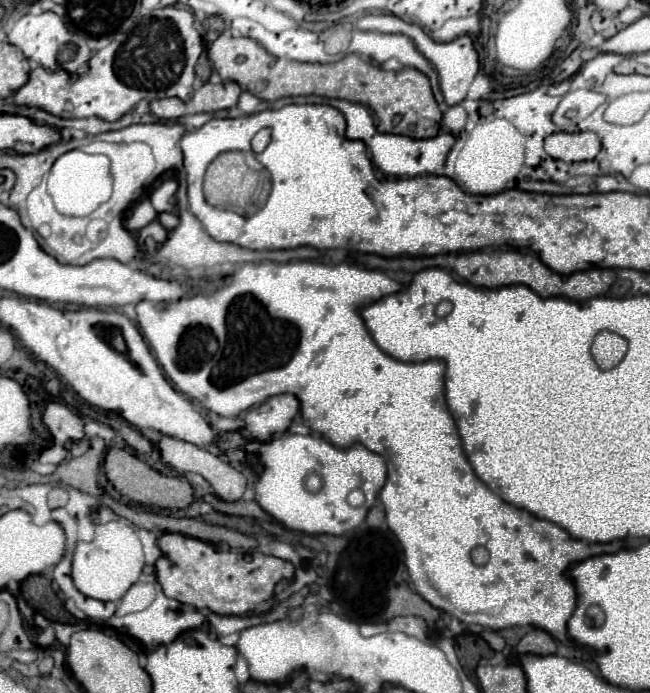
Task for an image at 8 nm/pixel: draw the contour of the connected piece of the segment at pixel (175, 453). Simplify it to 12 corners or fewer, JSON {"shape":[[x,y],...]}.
{"shape":[[161,438],[163,462],[201,474],[215,496],[241,500],[245,474],[211,450]]}

